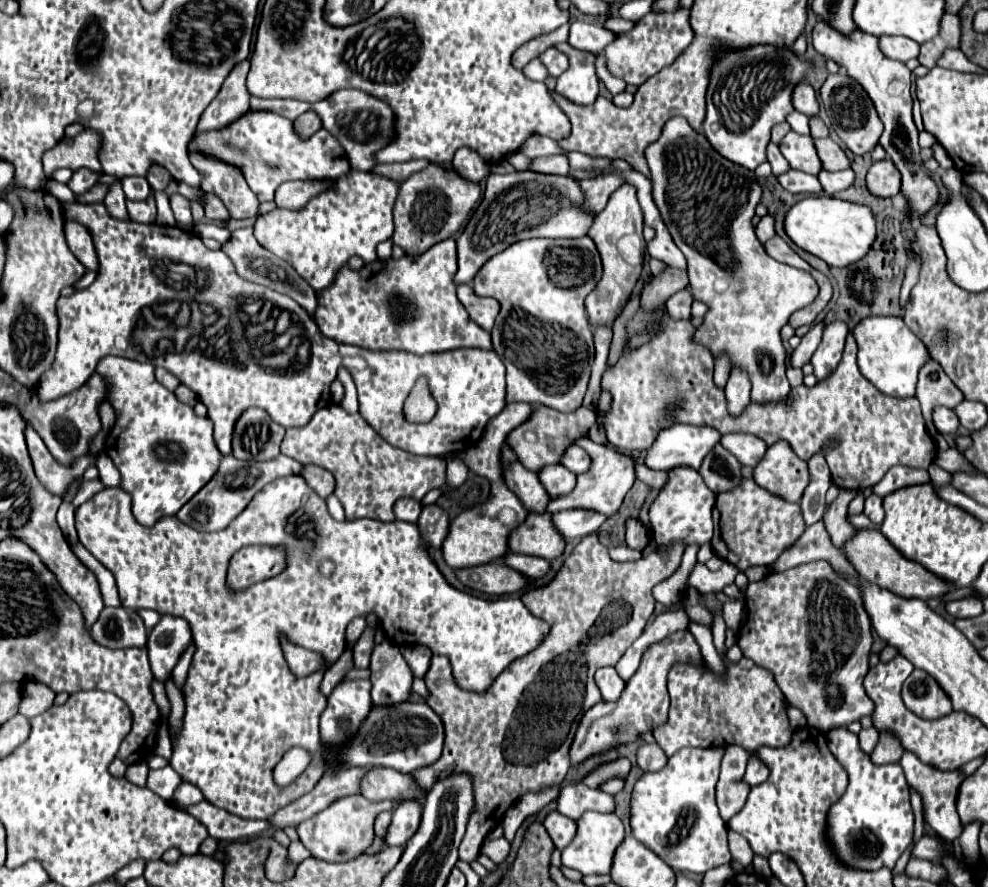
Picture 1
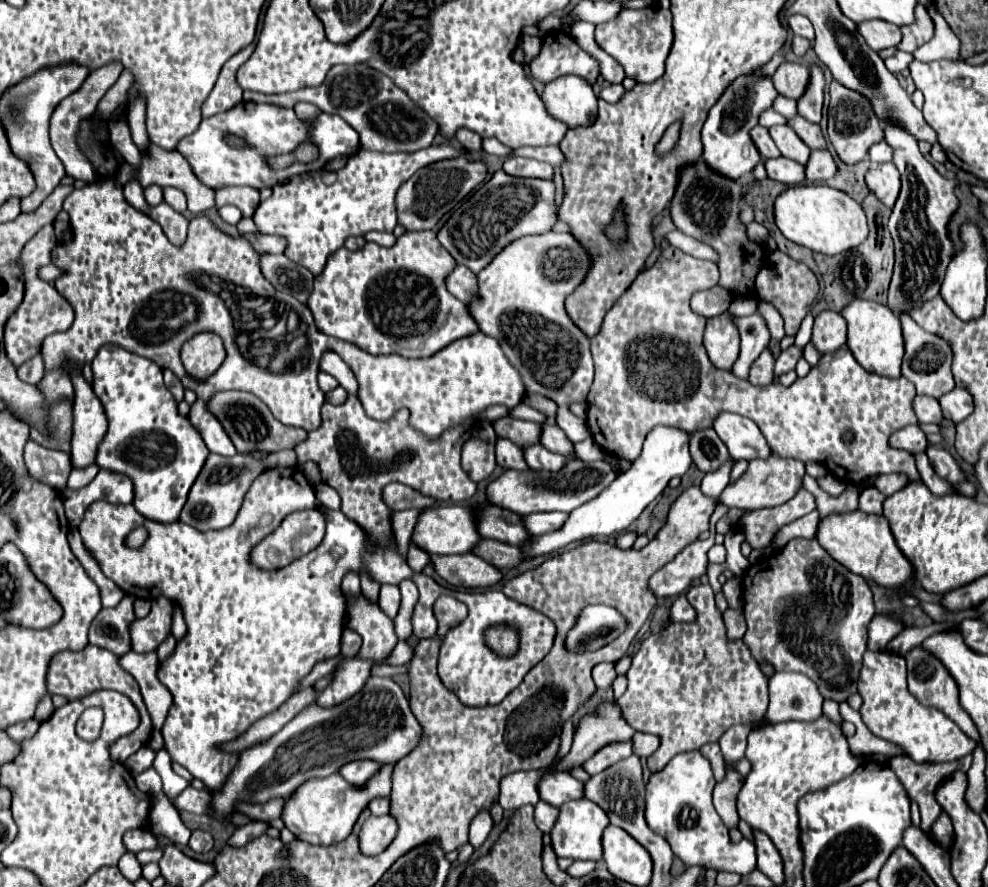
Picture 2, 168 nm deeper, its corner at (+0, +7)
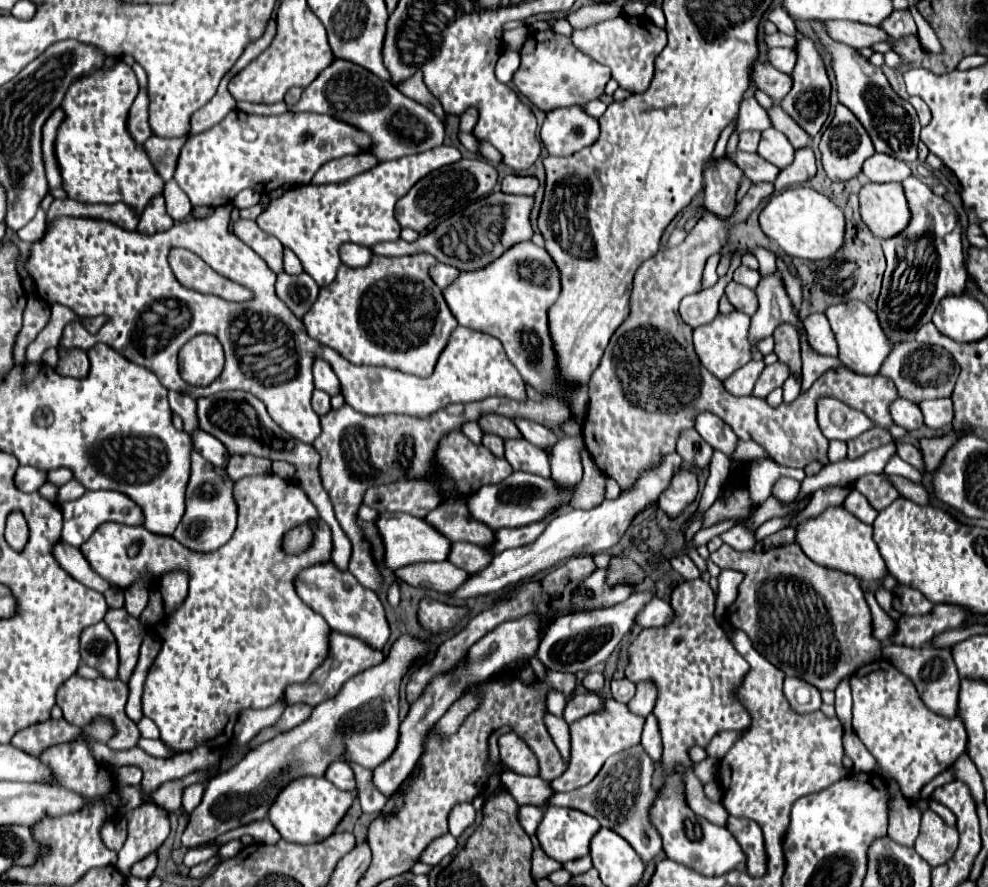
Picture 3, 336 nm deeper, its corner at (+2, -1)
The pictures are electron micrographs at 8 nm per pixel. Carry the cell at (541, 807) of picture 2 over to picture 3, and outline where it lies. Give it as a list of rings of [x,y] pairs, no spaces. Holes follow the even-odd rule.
[[[521,806],[519,822],[521,822],[521,826],[525,828],[525,832],[529,836],[533,836],[537,832],[537,824],[541,822],[541,816],[543,816],[543,808],[539,808],[539,806]]]

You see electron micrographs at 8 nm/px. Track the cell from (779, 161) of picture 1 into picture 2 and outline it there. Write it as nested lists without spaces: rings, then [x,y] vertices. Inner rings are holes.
[[[755,126],[755,128],[749,132],[749,136],[751,136],[753,144],[757,146],[757,150],[759,150],[759,154],[761,154],[763,160],[767,160],[767,158],[779,158],[779,156],[781,156],[779,150],[775,148],[775,144],[773,144],[767,128]]]

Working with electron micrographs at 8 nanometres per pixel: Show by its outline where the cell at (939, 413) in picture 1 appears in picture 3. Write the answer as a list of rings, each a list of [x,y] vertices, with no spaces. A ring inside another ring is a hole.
[[[897,398],[891,404],[891,416],[893,416],[895,424],[905,430],[917,430],[925,424],[923,416],[921,416],[921,408],[905,398]]]

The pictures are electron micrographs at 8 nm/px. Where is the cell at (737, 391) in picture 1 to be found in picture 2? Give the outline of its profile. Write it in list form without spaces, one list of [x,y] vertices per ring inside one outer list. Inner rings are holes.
[[[729,313],[734,322],[739,326],[741,332],[741,354],[737,358],[737,362],[733,364],[731,372],[743,380],[747,380],[747,372],[749,366],[753,364],[753,360],[767,348],[769,344],[769,328],[763,320],[761,314],[751,314],[751,316],[738,317]]]

